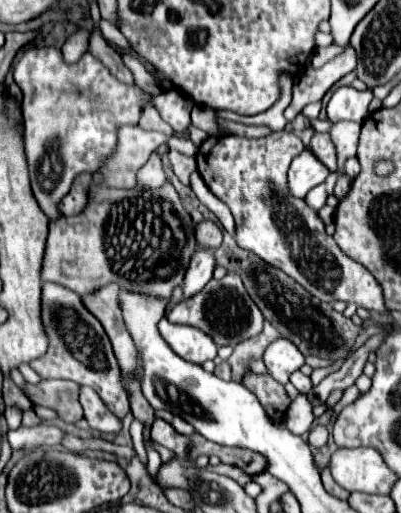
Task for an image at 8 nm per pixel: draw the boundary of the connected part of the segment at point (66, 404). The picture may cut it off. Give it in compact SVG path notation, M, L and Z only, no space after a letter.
M41 381L39 385L27 385L27 393L37 405L55 409L65 423L77 421L77 395L79 395L77 383Z

